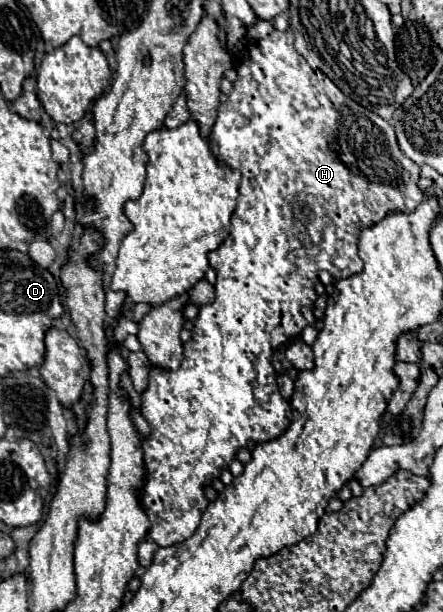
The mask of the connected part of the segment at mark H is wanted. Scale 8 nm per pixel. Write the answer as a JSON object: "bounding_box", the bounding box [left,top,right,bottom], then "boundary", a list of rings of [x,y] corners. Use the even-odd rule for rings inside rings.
{"bounding_box":[138,31,426,547],"boundary":[[[272,31],[268,37],[258,39],[256,43],[250,45],[248,57],[240,57],[236,65],[236,81],[234,89],[228,95],[226,105],[218,107],[218,117],[210,133],[210,145],[212,153],[222,167],[232,167],[242,173],[242,195],[238,195],[238,207],[232,213],[232,229],[230,235],[216,247],[214,251],[208,253],[210,267],[216,271],[216,299],[214,303],[202,305],[200,313],[194,321],[192,329],[192,339],[184,343],[184,359],[176,371],[172,369],[162,369],[152,365],[150,375],[148,375],[148,389],[142,393],[142,405],[140,405],[140,415],[150,423],[152,433],[148,437],[142,437],[142,451],[144,451],[144,467],[146,467],[146,477],[142,483],[142,489],[138,493],[138,499],[150,519],[150,531],[148,539],[154,541],[158,547],[172,547],[176,543],[182,543],[190,539],[200,523],[202,511],[208,505],[208,499],[204,497],[204,483],[210,483],[214,477],[218,477],[222,467],[228,467],[228,463],[236,457],[236,451],[240,447],[252,449],[254,445],[262,441],[270,441],[284,433],[292,421],[292,409],[290,403],[280,395],[278,385],[276,385],[276,375],[274,367],[270,365],[272,353],[280,349],[282,345],[288,345],[292,337],[298,337],[300,331],[306,325],[314,325],[316,317],[312,313],[314,301],[316,301],[316,291],[314,285],[330,285],[338,279],[346,279],[354,273],[362,271],[362,259],[358,257],[358,241],[360,241],[360,229],[362,227],[372,227],[374,223],[382,221],[390,213],[412,213],[422,201],[426,201],[424,191],[418,187],[420,179],[420,167],[410,161],[398,147],[394,127],[384,121],[382,117],[374,115],[372,111],[364,109],[362,105],[354,103],[350,97],[346,97],[324,73],[314,71],[306,59],[294,49],[294,35],[292,31]]]}

